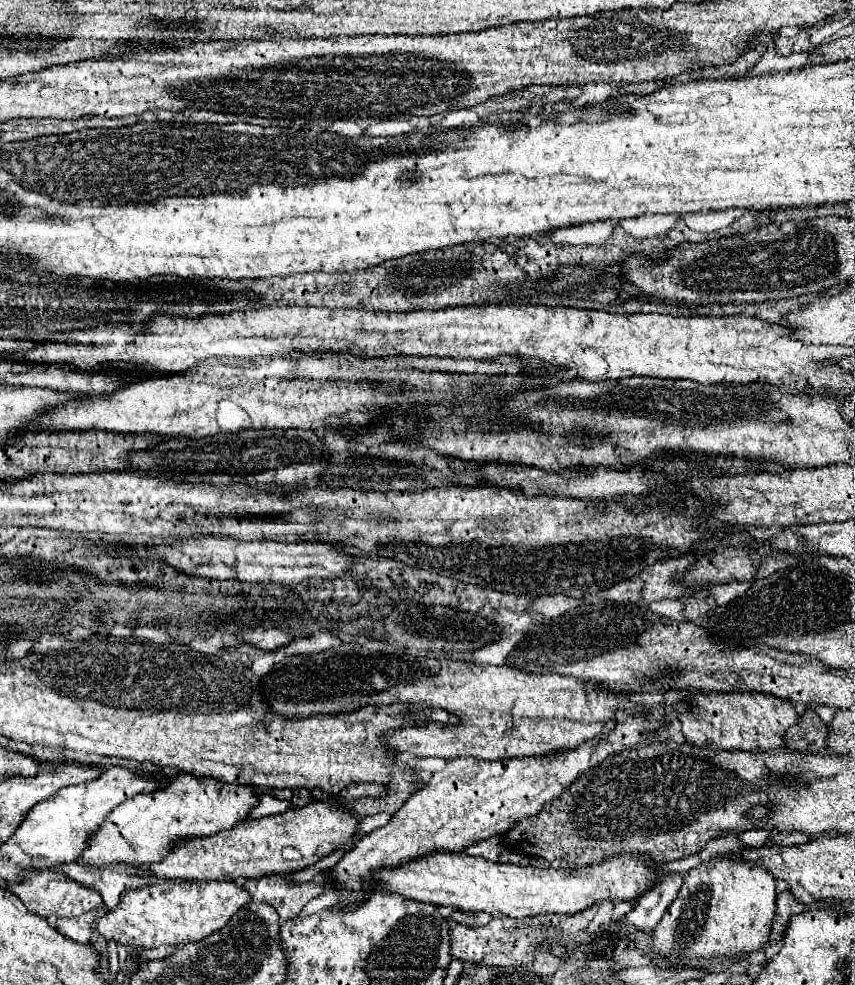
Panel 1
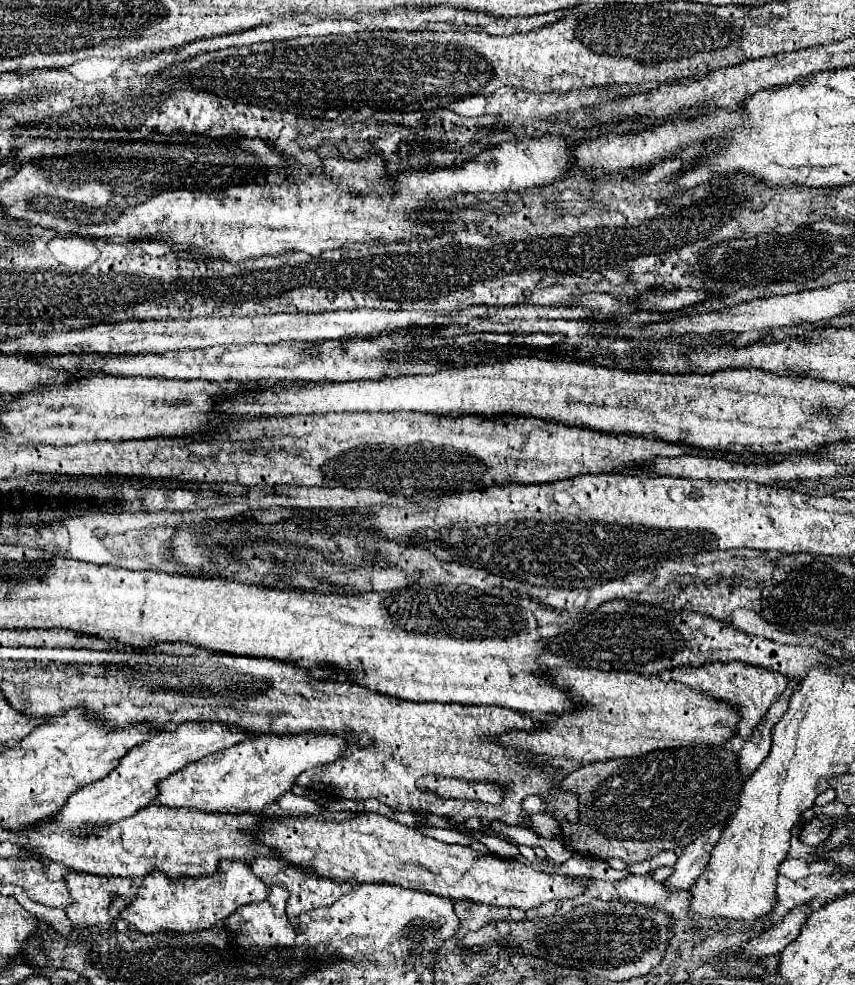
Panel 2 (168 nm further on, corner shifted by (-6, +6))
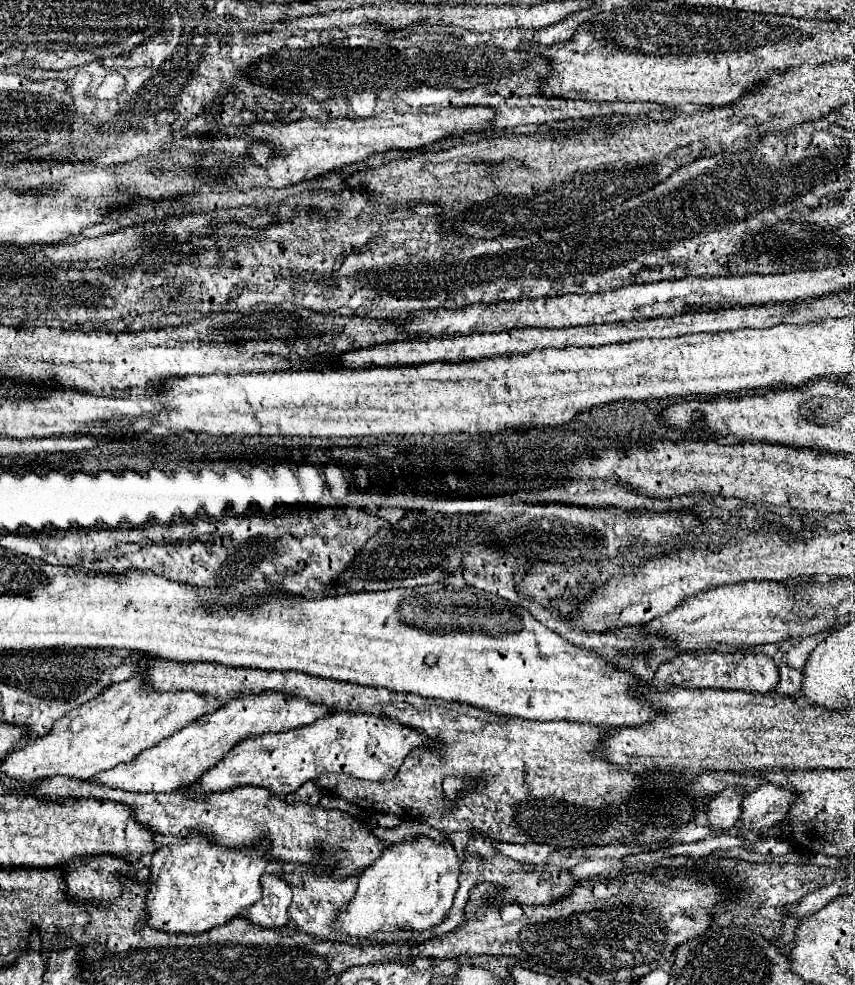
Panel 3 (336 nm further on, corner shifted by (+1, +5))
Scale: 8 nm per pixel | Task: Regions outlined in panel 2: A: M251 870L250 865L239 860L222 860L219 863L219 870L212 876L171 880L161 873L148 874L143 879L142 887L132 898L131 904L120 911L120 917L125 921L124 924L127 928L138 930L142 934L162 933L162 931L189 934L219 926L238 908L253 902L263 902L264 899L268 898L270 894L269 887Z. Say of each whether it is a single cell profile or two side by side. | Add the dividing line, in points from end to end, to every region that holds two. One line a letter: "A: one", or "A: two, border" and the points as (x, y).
A: one

